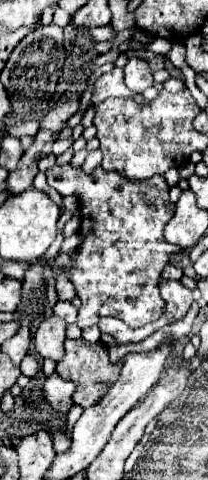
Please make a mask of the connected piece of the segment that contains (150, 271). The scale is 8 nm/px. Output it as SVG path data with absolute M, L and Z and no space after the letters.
M70 163L54 165L46 171L46 179L60 195L76 195L80 203L80 245L72 257L60 251L50 261L52 275L62 271L82 301L78 327L88 329L108 315L128 323L132 329L156 321L164 307L164 299L158 293L162 269L172 255L182 253L182 249L164 241L164 227L174 213L168 183L130 183L118 173L112 173L114 183L108 183L108 173L102 167L84 173L82 167L72 167Z

